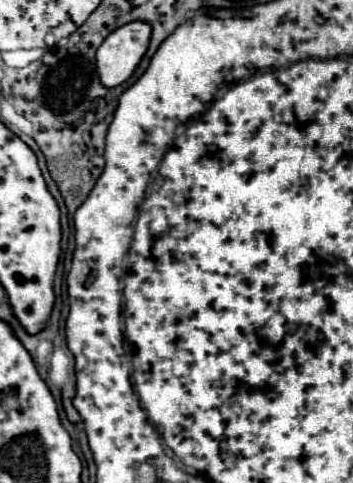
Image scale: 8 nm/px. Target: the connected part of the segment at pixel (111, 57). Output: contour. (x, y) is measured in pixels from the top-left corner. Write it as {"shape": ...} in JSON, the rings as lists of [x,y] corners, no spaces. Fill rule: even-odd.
{"shape":[[[131,22],[105,38],[97,50],[97,74],[105,88],[121,86],[131,78],[149,46],[149,34],[149,24]]]}

